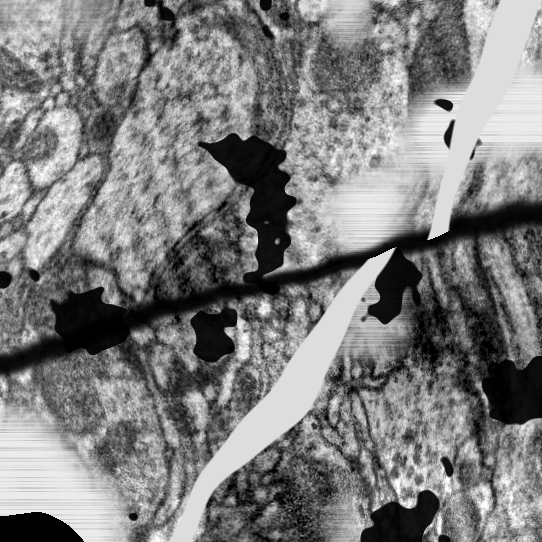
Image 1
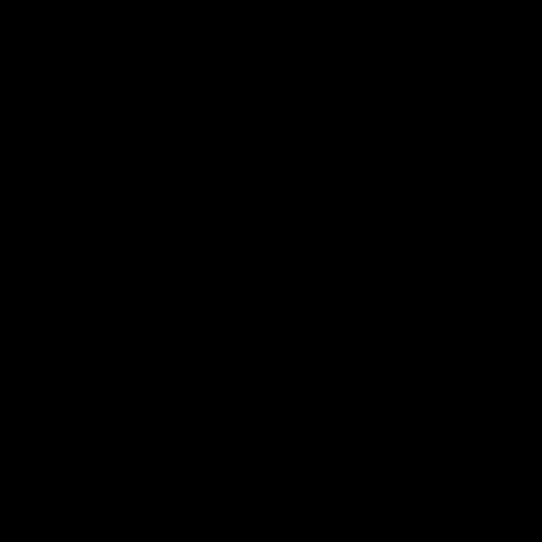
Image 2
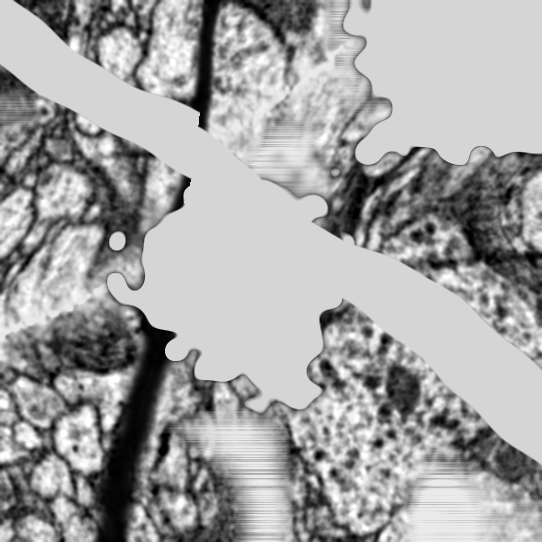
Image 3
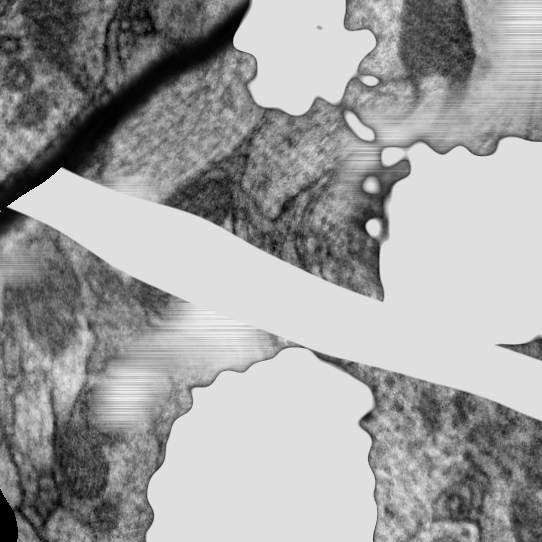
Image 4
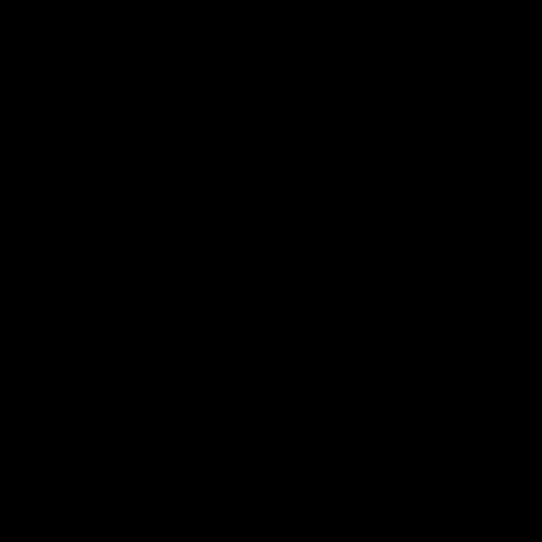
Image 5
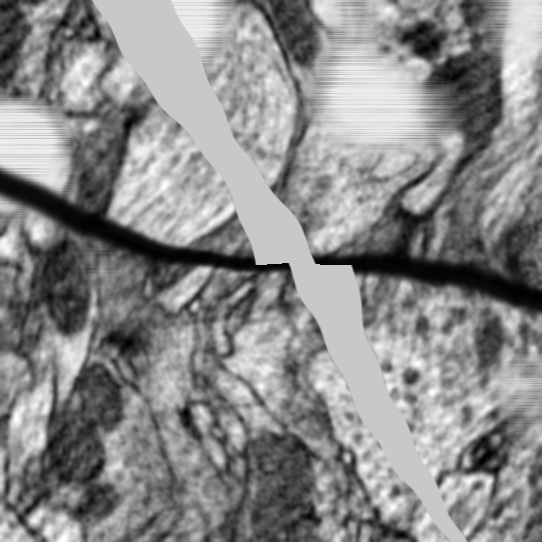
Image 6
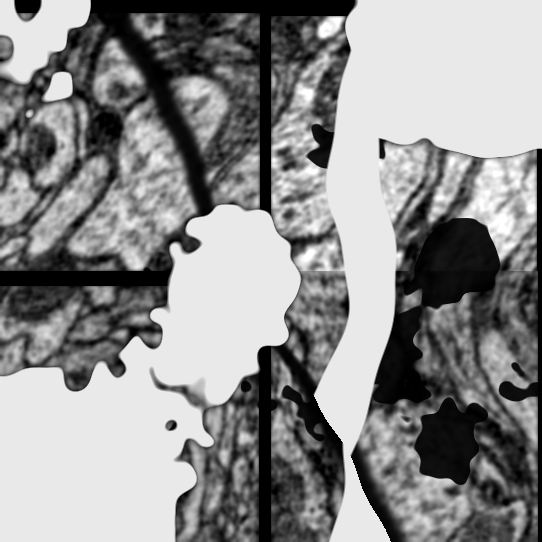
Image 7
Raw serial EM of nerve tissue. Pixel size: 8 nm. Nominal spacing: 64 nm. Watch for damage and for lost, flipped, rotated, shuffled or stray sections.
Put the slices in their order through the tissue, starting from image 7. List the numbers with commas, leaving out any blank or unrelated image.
7, 1, 4, 6, 3

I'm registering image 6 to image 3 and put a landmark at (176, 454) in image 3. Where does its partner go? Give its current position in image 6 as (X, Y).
(203, 435)

